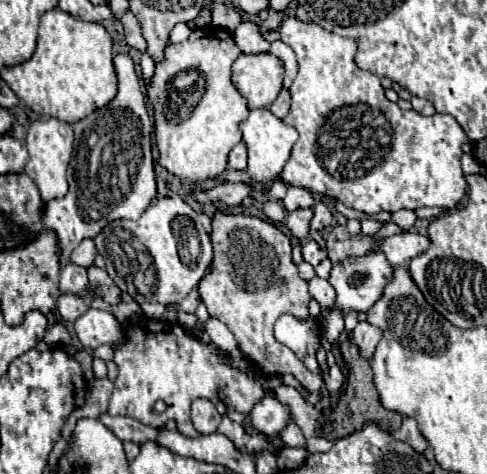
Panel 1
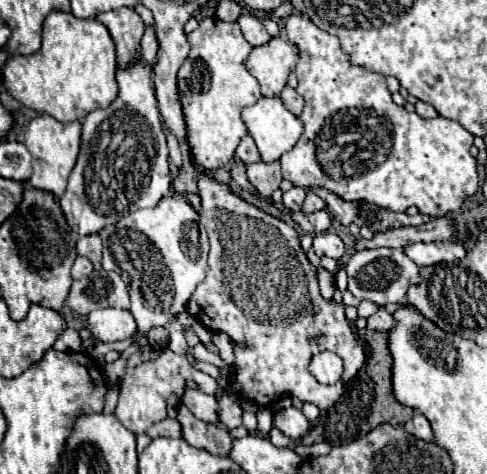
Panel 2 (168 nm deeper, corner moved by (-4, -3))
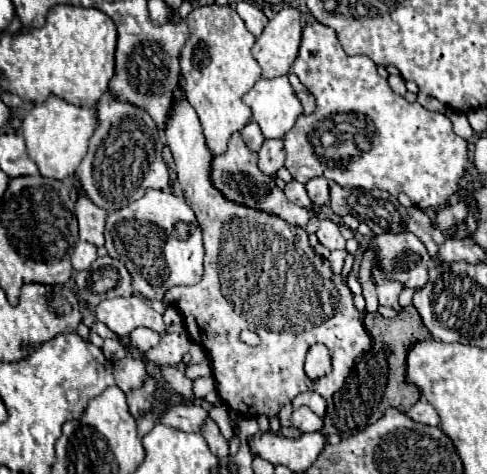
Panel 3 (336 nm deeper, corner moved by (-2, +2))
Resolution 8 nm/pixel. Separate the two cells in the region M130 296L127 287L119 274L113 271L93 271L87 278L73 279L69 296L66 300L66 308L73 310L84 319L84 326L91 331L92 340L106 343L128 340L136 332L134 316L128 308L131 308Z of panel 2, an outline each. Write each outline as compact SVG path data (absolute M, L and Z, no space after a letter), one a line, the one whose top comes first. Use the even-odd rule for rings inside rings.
M93 271L87 278L73 279L66 308L85 319L89 313L97 309L115 308L127 310L131 308L127 287L119 274L113 271Z
M97 309L92 313L89 313L89 315L84 319L84 326L88 327L89 331L91 331L91 334L93 334L92 340L95 342L120 342L120 340L128 340L128 338L136 332L136 322L129 309Z

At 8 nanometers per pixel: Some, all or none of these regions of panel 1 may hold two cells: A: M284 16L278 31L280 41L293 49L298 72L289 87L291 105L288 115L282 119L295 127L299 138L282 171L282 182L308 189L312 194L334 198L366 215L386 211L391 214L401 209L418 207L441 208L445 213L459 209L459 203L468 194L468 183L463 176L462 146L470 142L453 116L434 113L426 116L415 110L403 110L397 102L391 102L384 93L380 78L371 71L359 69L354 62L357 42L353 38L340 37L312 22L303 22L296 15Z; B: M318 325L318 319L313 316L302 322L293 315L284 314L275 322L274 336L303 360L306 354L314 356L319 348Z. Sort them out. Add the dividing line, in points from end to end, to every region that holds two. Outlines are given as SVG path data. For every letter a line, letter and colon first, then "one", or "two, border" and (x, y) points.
A: one
B: one

